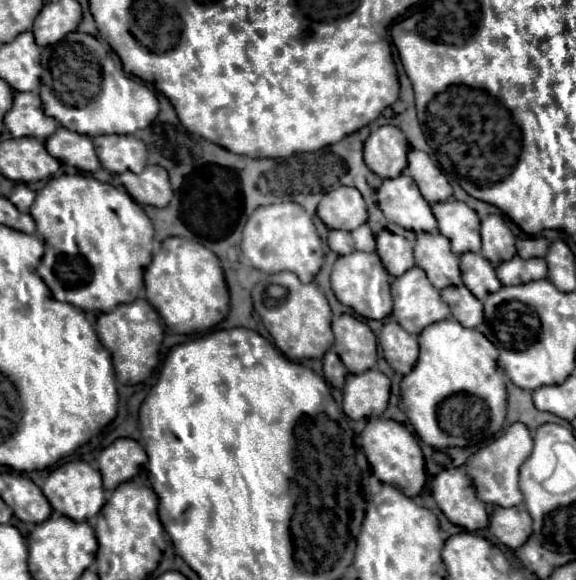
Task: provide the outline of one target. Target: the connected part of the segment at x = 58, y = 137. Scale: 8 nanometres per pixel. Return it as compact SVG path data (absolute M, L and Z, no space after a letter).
M59 127L45 141L45 145L47 145L47 151L55 159L59 159L65 165L77 167L85 173L95 173L101 167L97 153L95 153L95 147L93 147L93 141L87 135L79 135L69 129Z

